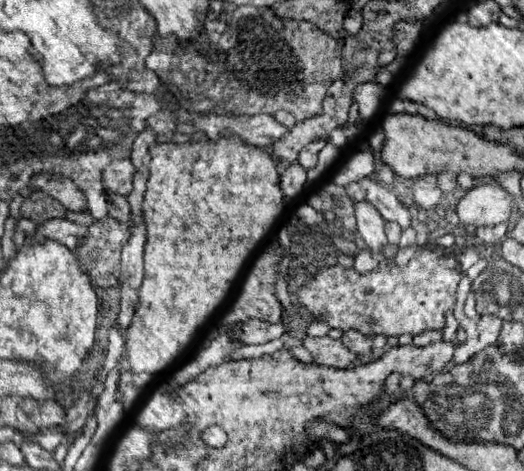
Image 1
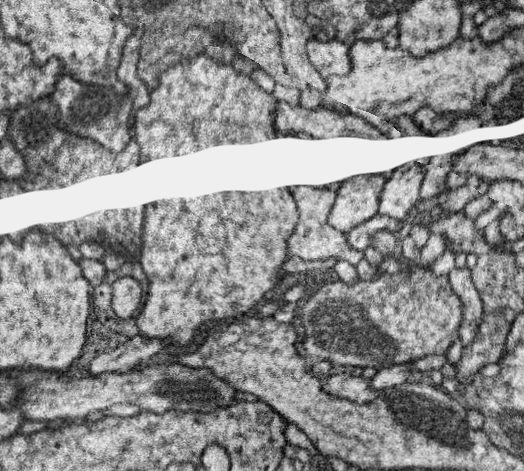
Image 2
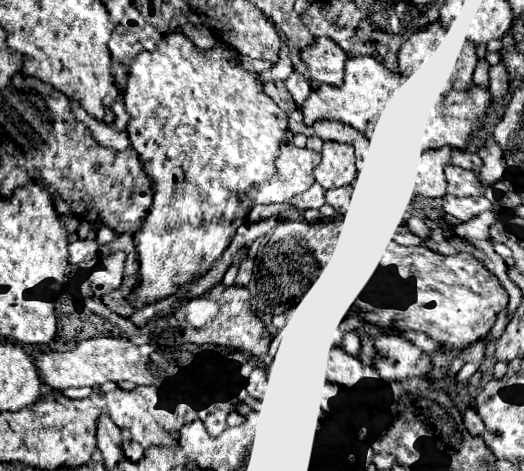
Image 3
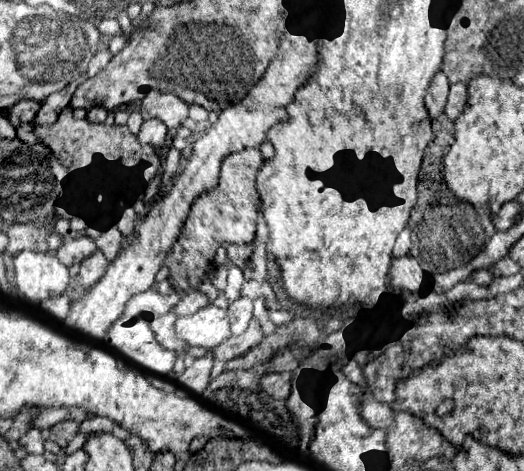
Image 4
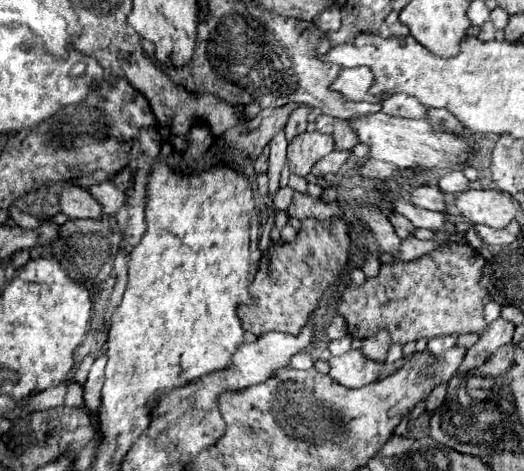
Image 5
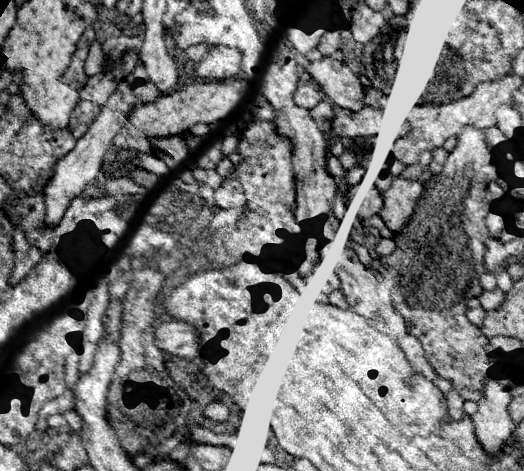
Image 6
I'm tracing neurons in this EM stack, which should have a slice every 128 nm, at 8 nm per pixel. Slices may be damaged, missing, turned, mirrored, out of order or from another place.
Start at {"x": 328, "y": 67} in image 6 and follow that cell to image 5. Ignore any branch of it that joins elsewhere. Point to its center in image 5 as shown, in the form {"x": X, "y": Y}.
{"x": 428, "y": 199}

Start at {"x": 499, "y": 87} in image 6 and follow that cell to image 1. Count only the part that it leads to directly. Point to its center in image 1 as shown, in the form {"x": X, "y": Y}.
{"x": 411, "y": 300}

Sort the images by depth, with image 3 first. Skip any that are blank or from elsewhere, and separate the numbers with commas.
3, 2, 1, 5, 4, 6

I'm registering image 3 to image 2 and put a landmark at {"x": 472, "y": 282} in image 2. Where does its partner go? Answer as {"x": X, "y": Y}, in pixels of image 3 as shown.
{"x": 515, "y": 278}

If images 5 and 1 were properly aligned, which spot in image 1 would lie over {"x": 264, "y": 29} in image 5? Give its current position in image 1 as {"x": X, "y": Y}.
{"x": 285, "y": 39}

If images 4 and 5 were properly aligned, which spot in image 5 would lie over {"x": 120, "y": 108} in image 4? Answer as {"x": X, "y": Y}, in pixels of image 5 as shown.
{"x": 408, "y": 360}

